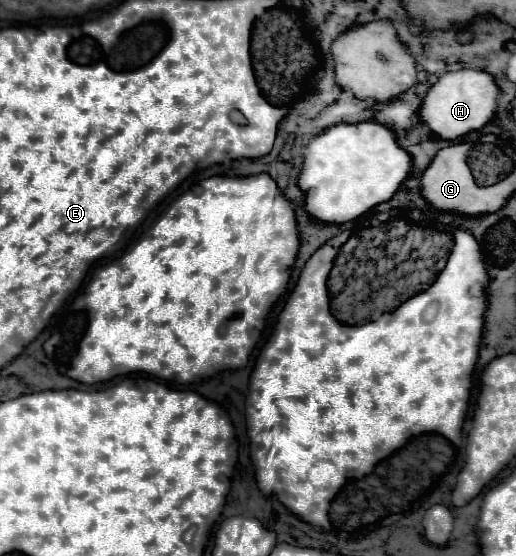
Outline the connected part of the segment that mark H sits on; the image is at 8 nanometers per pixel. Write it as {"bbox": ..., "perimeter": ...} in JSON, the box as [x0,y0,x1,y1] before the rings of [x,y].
{"bbox":[419,69,499,141],"perimeter":[[[461,69],[461,71],[445,73],[427,91],[425,101],[421,103],[421,109],[419,109],[419,117],[421,117],[421,123],[439,139],[455,141],[471,131],[481,129],[493,117],[497,97],[499,97],[499,87],[495,85],[493,77],[485,71]]]}

